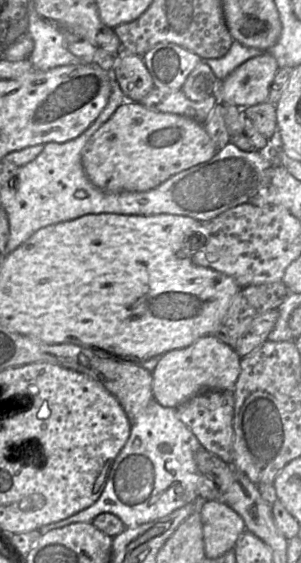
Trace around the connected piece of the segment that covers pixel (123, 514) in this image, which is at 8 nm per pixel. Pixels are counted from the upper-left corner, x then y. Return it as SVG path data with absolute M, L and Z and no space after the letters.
M152 399L145 410L133 420L130 436L119 452L109 473L106 486L98 500L90 507L58 522L35 529L41 535L57 528L77 522L92 522L100 513L113 513L125 524L126 528L153 522L171 514L173 511L193 502L198 497L198 481L201 472L195 461L195 454L201 444L177 416L176 408L163 407Z

